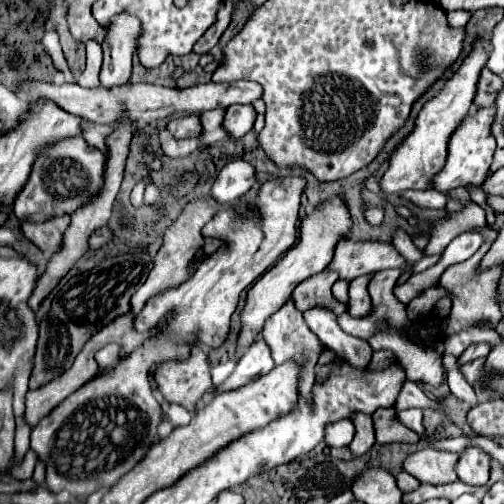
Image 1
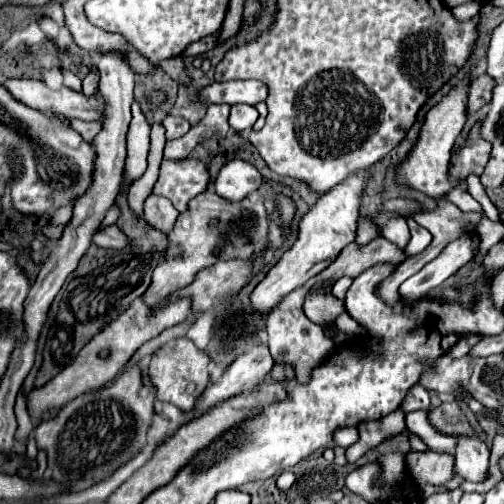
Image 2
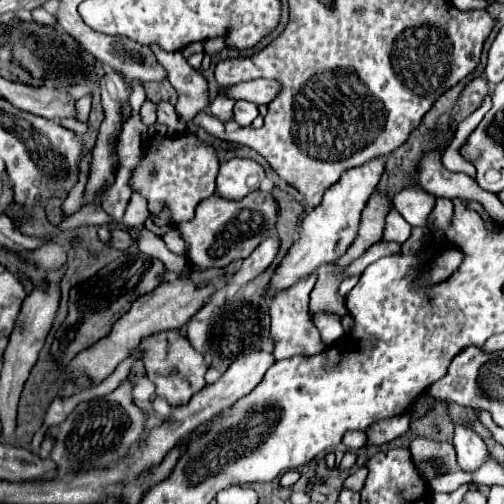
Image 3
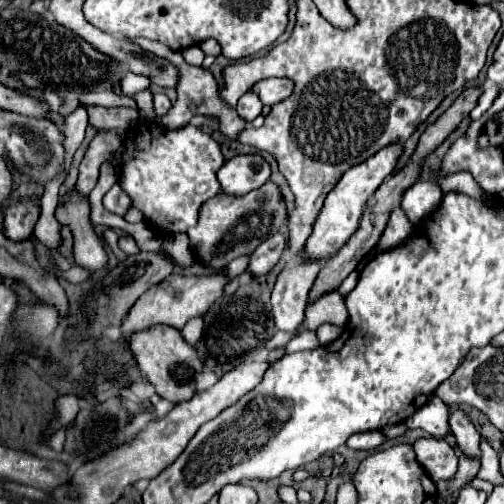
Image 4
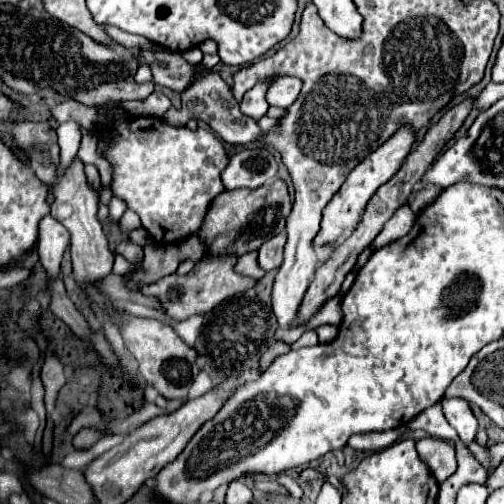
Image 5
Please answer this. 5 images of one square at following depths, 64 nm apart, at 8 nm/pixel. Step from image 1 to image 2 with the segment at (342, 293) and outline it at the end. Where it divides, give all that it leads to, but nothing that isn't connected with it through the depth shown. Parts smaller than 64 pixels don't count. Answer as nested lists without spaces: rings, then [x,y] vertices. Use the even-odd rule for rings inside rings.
[[[340,278],[340,280],[336,280],[334,286],[332,286],[332,294],[334,294],[336,298],[344,300],[344,298],[346,298],[346,290],[350,288],[350,284],[352,284],[352,278]]]

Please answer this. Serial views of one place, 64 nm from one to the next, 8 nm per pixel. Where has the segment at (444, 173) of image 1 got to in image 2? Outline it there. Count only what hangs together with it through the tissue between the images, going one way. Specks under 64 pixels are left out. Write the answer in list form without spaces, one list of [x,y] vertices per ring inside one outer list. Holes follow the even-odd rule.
[[[478,120],[466,134],[464,138],[464,146],[460,146],[450,160],[450,168],[448,168],[448,176],[452,180],[466,180],[470,174],[482,176],[488,160],[490,160],[490,152],[492,152],[492,144],[488,140],[482,138],[482,122]]]

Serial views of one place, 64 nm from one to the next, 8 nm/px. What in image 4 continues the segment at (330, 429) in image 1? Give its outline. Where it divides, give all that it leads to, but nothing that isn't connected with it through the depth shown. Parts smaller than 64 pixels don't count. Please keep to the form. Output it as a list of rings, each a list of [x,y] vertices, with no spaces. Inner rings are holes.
[[[362,432],[362,434],[352,434],[346,442],[348,448],[354,448],[354,450],[372,450],[372,448],[378,448],[384,444],[384,436],[380,432]]]

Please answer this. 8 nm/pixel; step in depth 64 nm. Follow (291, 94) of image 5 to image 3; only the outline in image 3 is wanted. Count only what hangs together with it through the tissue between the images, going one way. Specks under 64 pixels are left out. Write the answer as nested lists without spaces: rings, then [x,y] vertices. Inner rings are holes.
[[[248,80],[248,82],[220,88],[218,94],[228,96],[230,100],[248,100],[254,104],[268,104],[278,90],[280,88],[274,80]]]

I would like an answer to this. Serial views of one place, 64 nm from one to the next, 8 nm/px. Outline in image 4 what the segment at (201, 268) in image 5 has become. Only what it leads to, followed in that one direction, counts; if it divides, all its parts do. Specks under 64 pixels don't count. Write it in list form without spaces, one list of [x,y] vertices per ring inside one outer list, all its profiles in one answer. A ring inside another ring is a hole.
[[[268,182],[258,190],[244,196],[224,196],[216,194],[202,204],[198,214],[198,224],[188,228],[190,248],[194,256],[210,268],[224,268],[238,256],[252,254],[266,238],[280,232],[286,222],[286,202],[278,192],[278,186]],[[172,274],[172,276],[164,278],[160,284],[156,284],[156,288],[150,288],[148,292],[144,292],[144,296],[140,296],[140,300],[136,300],[136,304],[130,308],[126,320],[122,322],[124,340],[128,340],[128,336],[132,332],[140,332],[140,330],[152,328],[156,324],[166,324],[166,326],[180,330],[190,318],[206,314],[206,310],[222,296],[226,282],[228,282],[228,278],[222,274],[218,274],[218,276]]]

